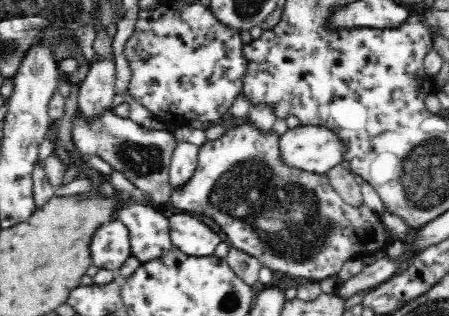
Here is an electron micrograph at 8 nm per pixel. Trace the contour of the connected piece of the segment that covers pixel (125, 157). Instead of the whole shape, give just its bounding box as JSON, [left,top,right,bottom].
[68,104,175,205]

